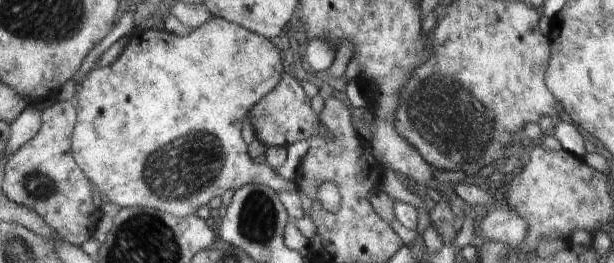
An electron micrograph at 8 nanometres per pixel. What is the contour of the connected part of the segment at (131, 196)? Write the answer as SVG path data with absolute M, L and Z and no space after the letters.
M213 17L209 18L205 24L201 24L199 28L194 29L188 36L171 34L166 29L136 29L129 35L129 40L121 52L121 56L113 64L92 69L85 80L78 84L73 100L76 121L72 132L72 155L83 174L99 189L99 194L104 200L118 204L121 208L151 207L183 218L183 216L190 214L195 215L199 208L209 204L209 201L215 196L223 196L230 189L239 190L246 184L265 185L277 193L296 189L293 179L285 179L273 171L271 167L254 162L248 155L248 145L241 136L243 121L248 118L251 108L263 96L267 96L269 92L275 90L284 72L283 57L279 49L269 39L224 18Z

